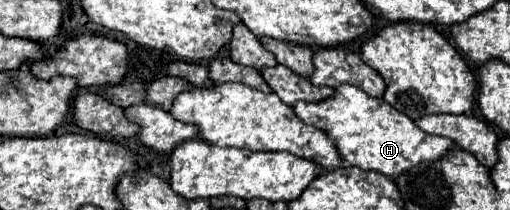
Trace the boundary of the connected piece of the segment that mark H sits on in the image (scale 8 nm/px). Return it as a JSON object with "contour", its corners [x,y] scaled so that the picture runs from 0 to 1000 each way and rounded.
{"contour":[[[686,400],[663,410],[651,467],[616,495],[584,486],[576,533],[592,562],[592,581],[639,619],[655,657],[678,771],[710,810],[741,810],[765,848],[780,848],[780,829],[792,829],[824,771],[859,771],[859,752],[890,705],[882,657],[835,638],[812,590],[808,562],[784,524],[773,524],[757,476],[725,467],[718,438]]]}

